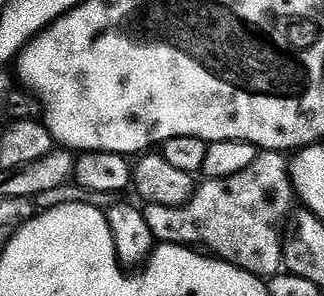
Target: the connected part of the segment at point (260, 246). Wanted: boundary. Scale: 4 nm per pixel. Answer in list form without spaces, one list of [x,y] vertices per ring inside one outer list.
[[[265,150],[258,154],[255,162],[251,162],[247,170],[243,170],[243,174],[235,174],[231,178],[222,180],[205,180],[202,185],[202,188],[200,185],[194,191],[189,203],[183,206],[144,205],[143,211],[147,218],[147,226],[151,226],[154,241],[162,244],[181,244],[184,248],[194,250],[200,248],[208,250],[216,259],[225,260],[237,268],[242,268],[262,278],[272,278],[278,275],[285,263],[283,229],[294,211],[293,200],[295,204],[290,161],[280,152]]]

